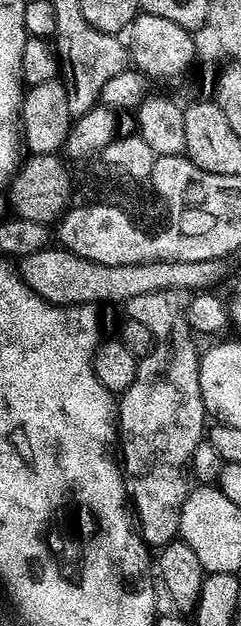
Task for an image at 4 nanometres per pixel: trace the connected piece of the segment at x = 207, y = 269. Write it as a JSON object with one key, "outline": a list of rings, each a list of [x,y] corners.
{"outline":[[[43,248],[19,259],[18,273],[25,283],[42,300],[51,306],[86,306],[100,302],[120,302],[126,304],[134,296],[146,296],[146,292],[159,290],[187,290],[202,292],[212,288],[224,274],[223,261],[199,260],[186,263],[130,264],[126,266],[106,266],[94,264],[79,258],[63,248]]]}

